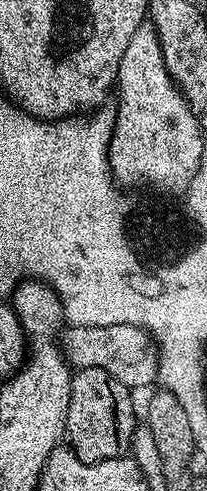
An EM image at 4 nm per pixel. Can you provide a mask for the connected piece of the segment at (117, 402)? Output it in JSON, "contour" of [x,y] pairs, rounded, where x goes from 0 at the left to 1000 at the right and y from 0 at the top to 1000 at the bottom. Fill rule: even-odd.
{"contour":[[[464,747],[382,752],[338,772],[338,811],[319,847],[319,890],[333,908],[415,943],[517,939],[623,925],[628,896],[657,872],[647,817],[599,780],[541,772],[522,756]]]}

